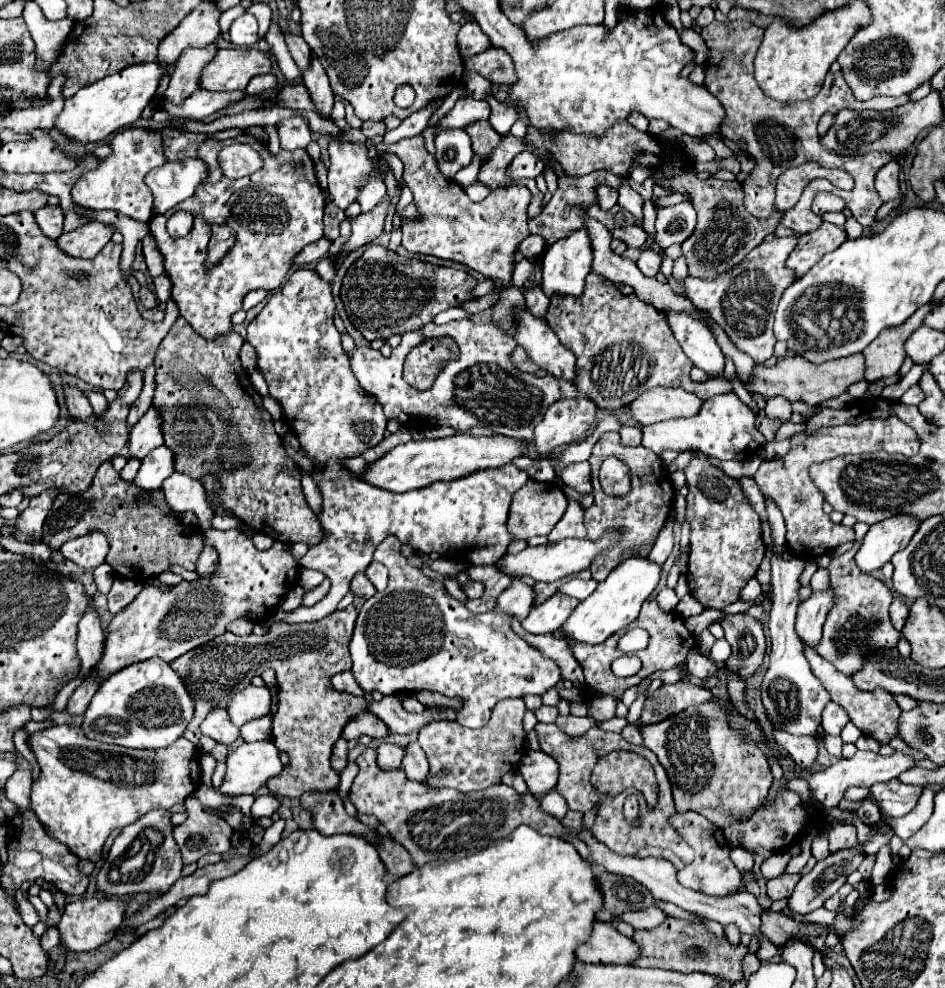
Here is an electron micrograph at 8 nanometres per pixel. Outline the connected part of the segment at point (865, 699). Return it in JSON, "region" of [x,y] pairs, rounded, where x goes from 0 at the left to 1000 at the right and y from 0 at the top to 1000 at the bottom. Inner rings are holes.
{"region":[[[851,653],[851,665],[855,667],[855,671],[857,671],[857,675],[859,675],[859,681],[861,681],[861,683],[870,689],[870,693],[878,699],[880,710],[885,710],[887,714],[891,714],[891,716],[897,720],[902,732],[904,732],[908,738],[912,738],[912,742],[914,742],[916,746],[923,746],[923,748],[927,748],[929,752],[935,754],[935,752],[940,752],[944,746],[950,744],[952,716],[948,714],[944,701],[940,701],[940,699],[935,699],[935,697],[908,699],[908,697],[902,693],[902,687],[899,687],[899,685],[895,685],[893,681],[885,679],[885,677],[880,675],[880,671],[872,669],[861,657],[855,657],[855,653]]]}

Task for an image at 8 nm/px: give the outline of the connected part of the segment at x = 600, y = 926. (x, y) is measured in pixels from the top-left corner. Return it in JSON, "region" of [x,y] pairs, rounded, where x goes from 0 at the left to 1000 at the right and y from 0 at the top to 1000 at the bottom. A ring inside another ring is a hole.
{"region":[[[631,932],[624,950],[610,961],[610,967],[618,975],[669,977],[677,969],[677,959],[671,950],[656,946],[652,936]]]}

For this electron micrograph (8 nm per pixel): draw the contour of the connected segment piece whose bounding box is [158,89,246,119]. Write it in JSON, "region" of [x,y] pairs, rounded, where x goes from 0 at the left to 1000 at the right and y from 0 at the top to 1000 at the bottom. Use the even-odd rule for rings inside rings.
{"region":[[[218,90],[205,92],[199,100],[193,102],[193,106],[186,106],[178,102],[176,98],[169,100],[167,108],[176,112],[180,118],[195,118],[195,120],[216,120],[226,116],[229,112],[237,110],[239,106],[256,100],[260,94],[258,92],[246,92],[246,94],[224,94]]]}

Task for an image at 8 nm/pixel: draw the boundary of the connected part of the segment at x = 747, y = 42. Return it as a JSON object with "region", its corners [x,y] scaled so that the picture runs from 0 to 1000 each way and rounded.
{"region":[[[756,21],[743,29],[743,37],[745,37],[747,46],[751,48],[749,58],[762,58],[762,62],[747,66],[747,82],[745,82],[745,88],[753,96],[760,98],[760,102],[764,104],[764,108],[768,112],[768,118],[762,127],[762,137],[766,141],[781,145],[787,155],[792,155],[800,161],[800,171],[785,185],[787,195],[789,195],[789,201],[787,201],[789,212],[798,220],[813,222],[821,214],[819,191],[821,191],[823,177],[828,177],[832,171],[842,169],[847,165],[863,163],[870,169],[887,169],[887,171],[897,173],[906,185],[902,195],[883,189],[876,182],[860,182],[850,193],[844,205],[838,212],[830,214],[830,220],[825,226],[834,232],[840,232],[844,238],[859,236],[861,232],[866,232],[868,220],[859,216],[858,207],[868,193],[875,193],[893,201],[895,210],[902,214],[904,222],[912,230],[921,230],[925,226],[925,218],[927,218],[929,210],[933,207],[933,203],[929,201],[929,197],[925,193],[925,179],[927,179],[929,171],[933,171],[933,167],[938,167],[940,163],[950,163],[950,159],[944,155],[927,155],[927,153],[921,153],[914,157],[904,157],[904,159],[885,157],[878,151],[874,151],[868,145],[868,141],[861,141],[861,137],[866,135],[863,129],[872,114],[885,116],[891,110],[904,110],[904,112],[908,112],[908,110],[927,110],[927,112],[946,110],[950,106],[957,106],[961,102],[961,96],[952,96],[952,98],[933,96],[933,98],[925,98],[914,104],[906,102],[901,90],[897,90],[891,74],[887,72],[887,74],[876,74],[868,94],[851,104],[819,102],[806,94],[806,90],[802,88],[802,84],[798,80],[798,58],[806,44],[806,35],[808,35],[808,29],[804,29],[792,21],[770,21],[770,23]]]}

